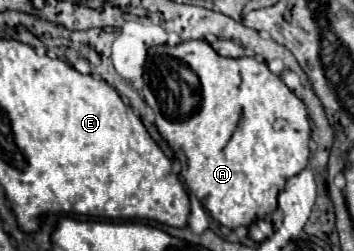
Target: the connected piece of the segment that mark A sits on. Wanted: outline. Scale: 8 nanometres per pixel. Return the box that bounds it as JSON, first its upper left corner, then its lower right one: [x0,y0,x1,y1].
[144,40,310,230]

